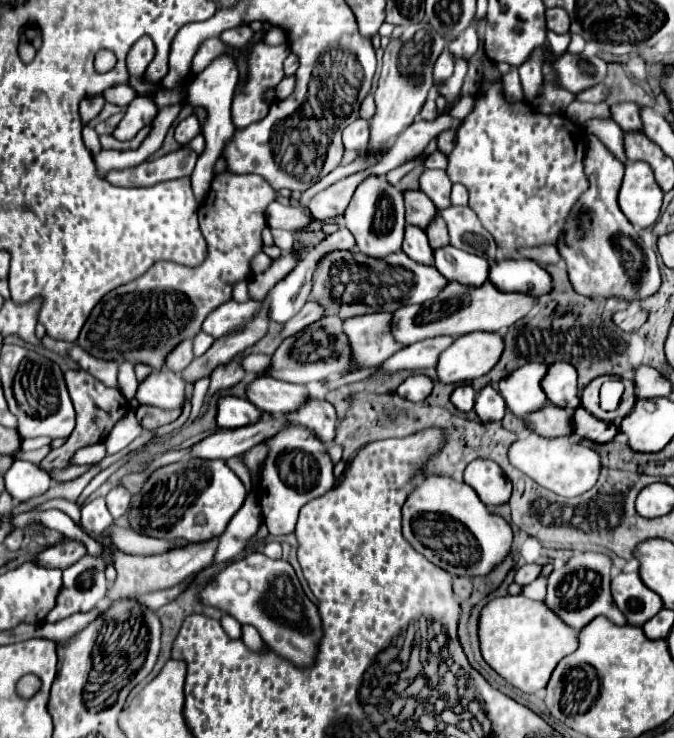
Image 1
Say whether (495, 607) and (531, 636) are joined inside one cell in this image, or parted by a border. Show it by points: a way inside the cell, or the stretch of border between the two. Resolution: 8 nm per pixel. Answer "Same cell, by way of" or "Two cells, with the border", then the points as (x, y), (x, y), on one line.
Same cell, by way of (512, 625)

